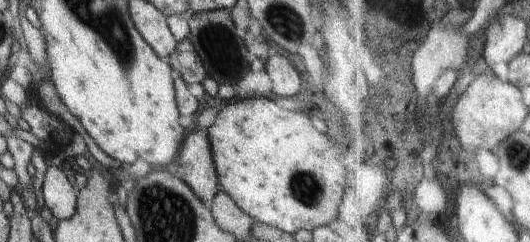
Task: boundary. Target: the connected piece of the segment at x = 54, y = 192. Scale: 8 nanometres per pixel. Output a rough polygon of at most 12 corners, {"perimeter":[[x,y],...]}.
{"perimeter":[[48,167],[44,204],[58,219],[70,219],[78,190],[61,168]]}

